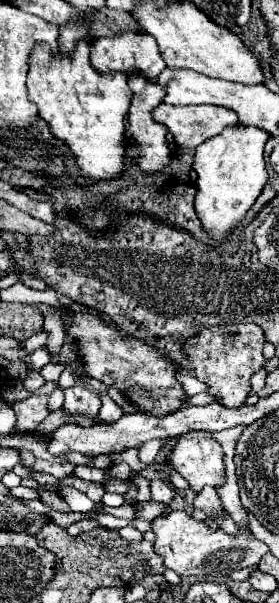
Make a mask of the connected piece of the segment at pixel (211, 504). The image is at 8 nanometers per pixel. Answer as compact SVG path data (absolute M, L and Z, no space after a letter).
M204 486L202 492L200 492L200 496L196 496L196 500L194 500L194 508L206 512L212 518L214 516L214 510L218 512L218 508L222 508L220 506L220 498L218 498L218 492L212 486Z

